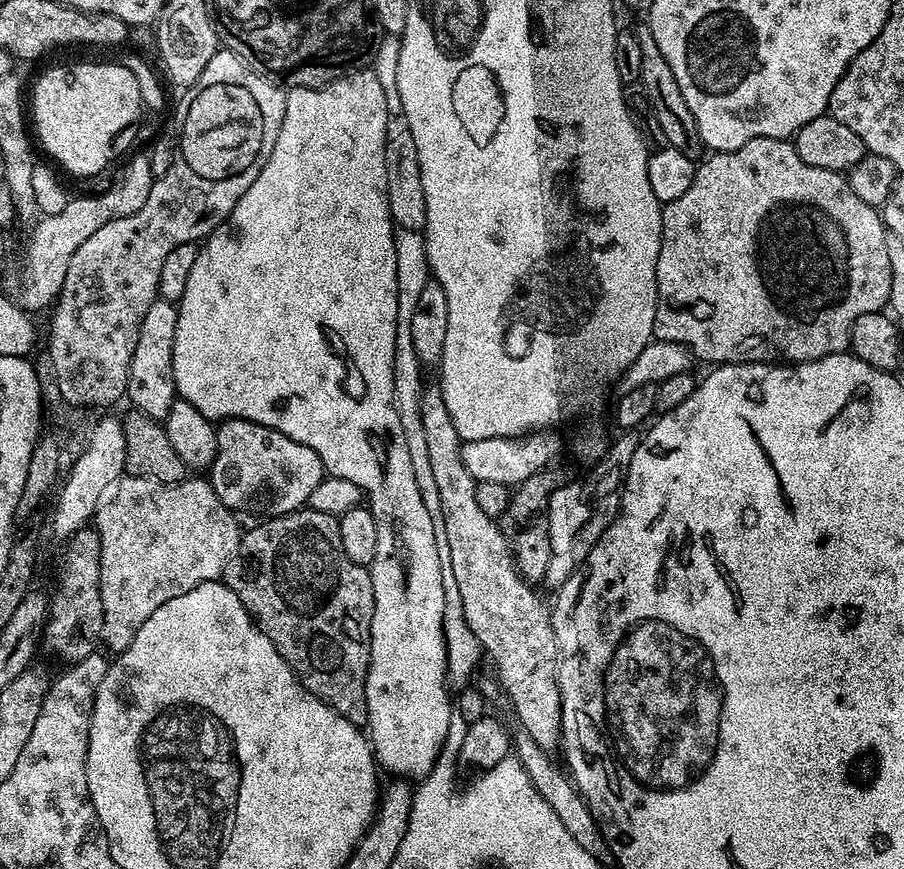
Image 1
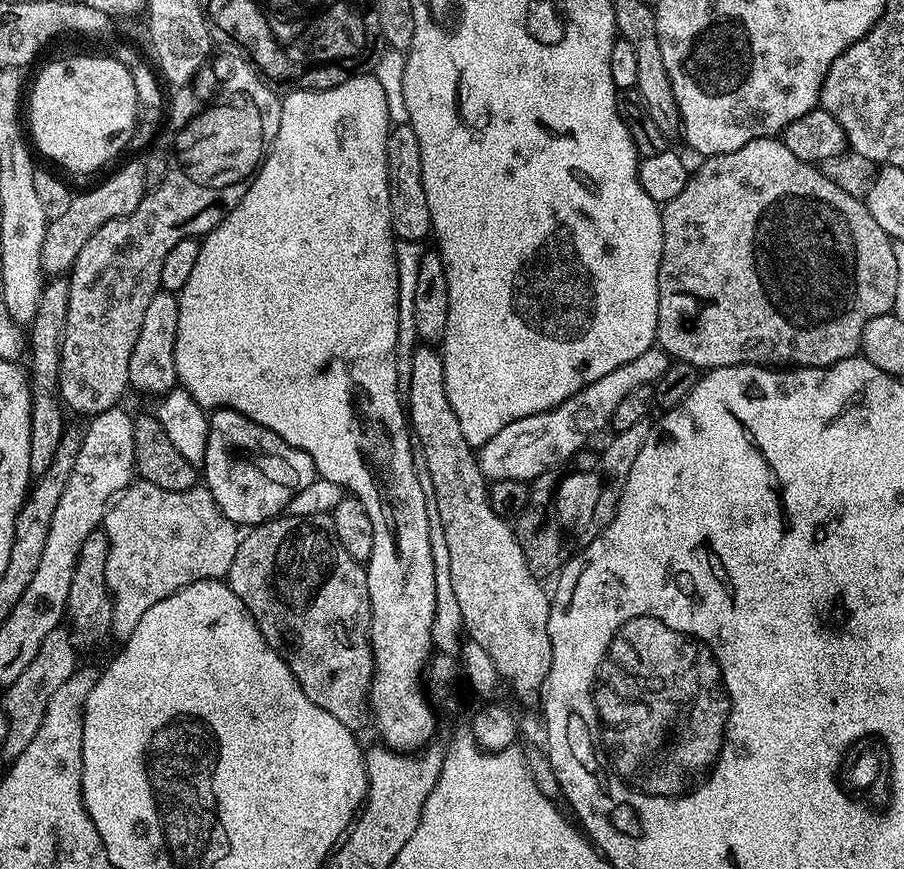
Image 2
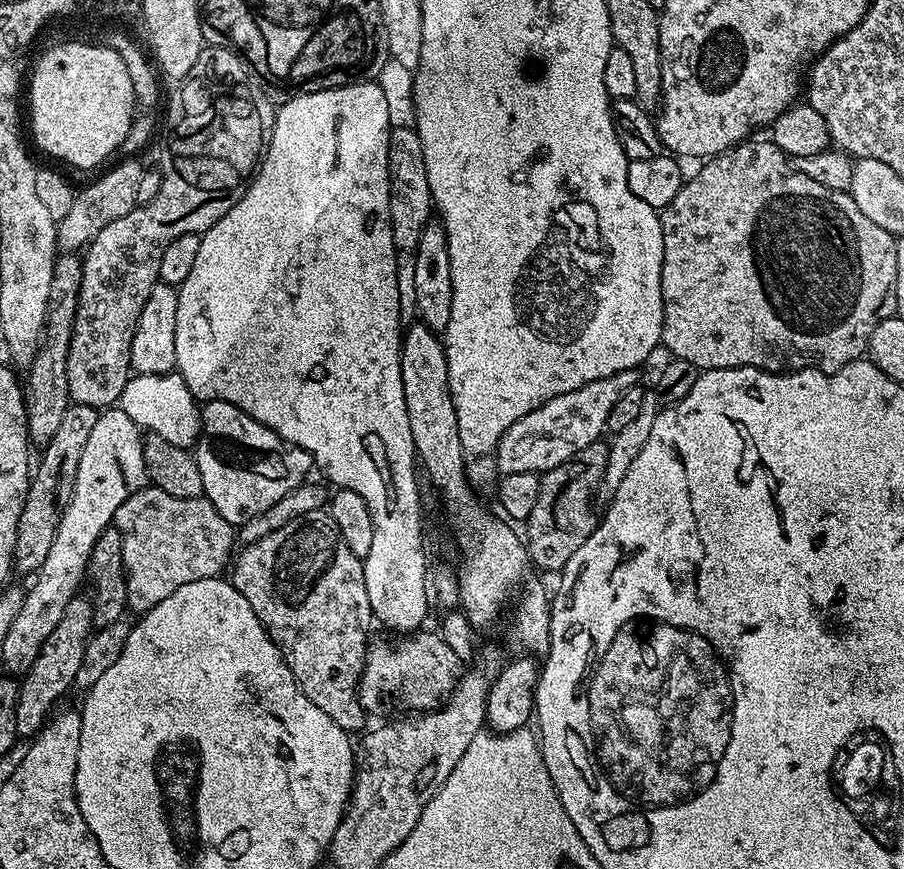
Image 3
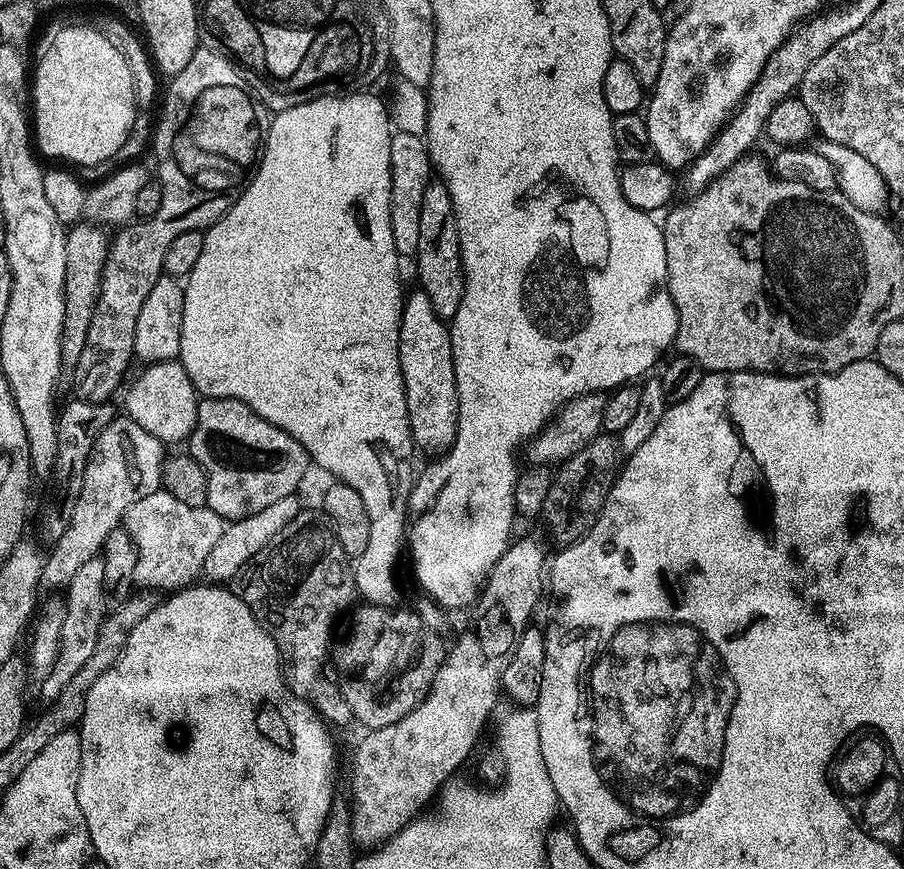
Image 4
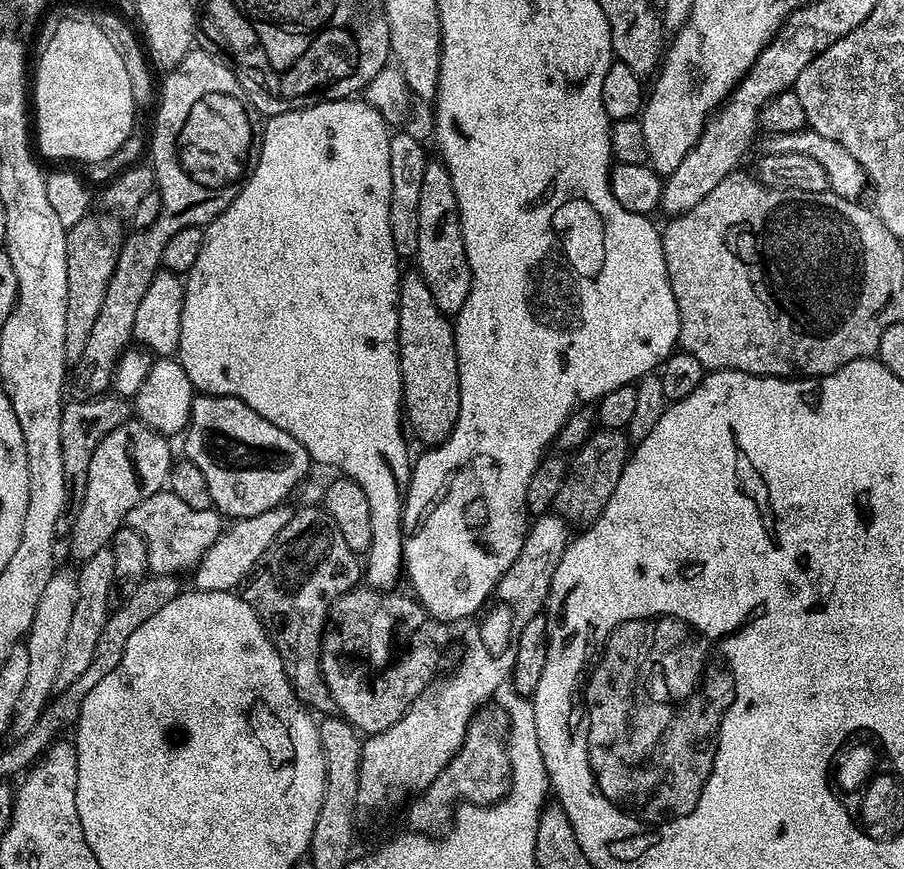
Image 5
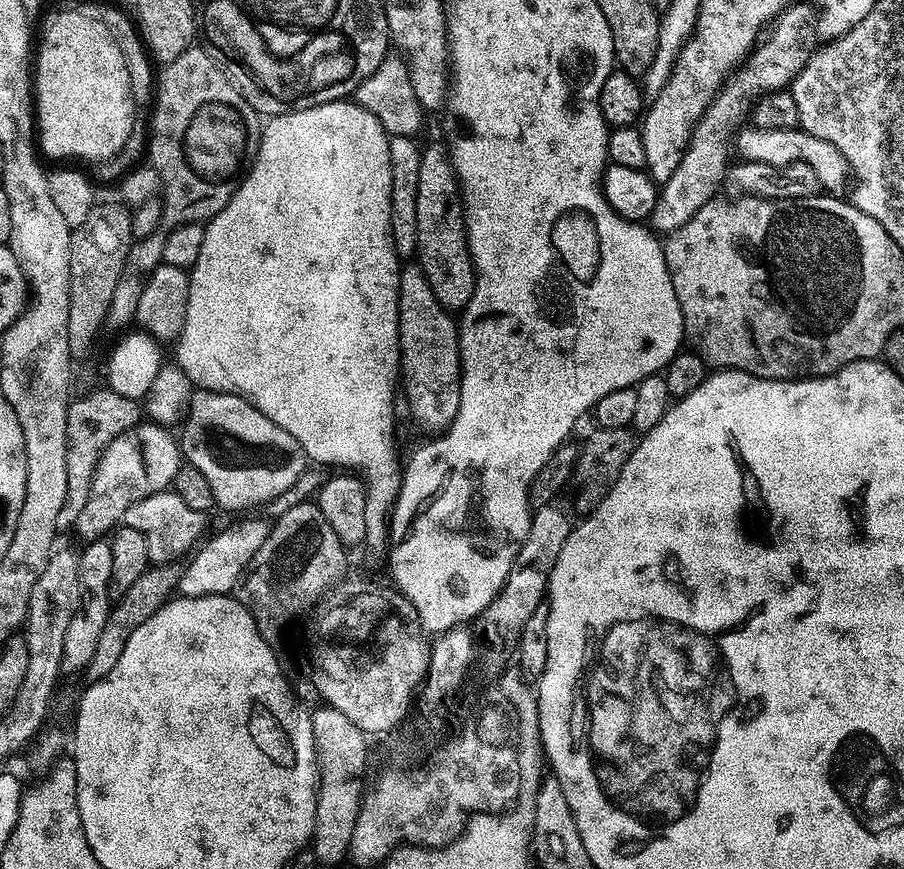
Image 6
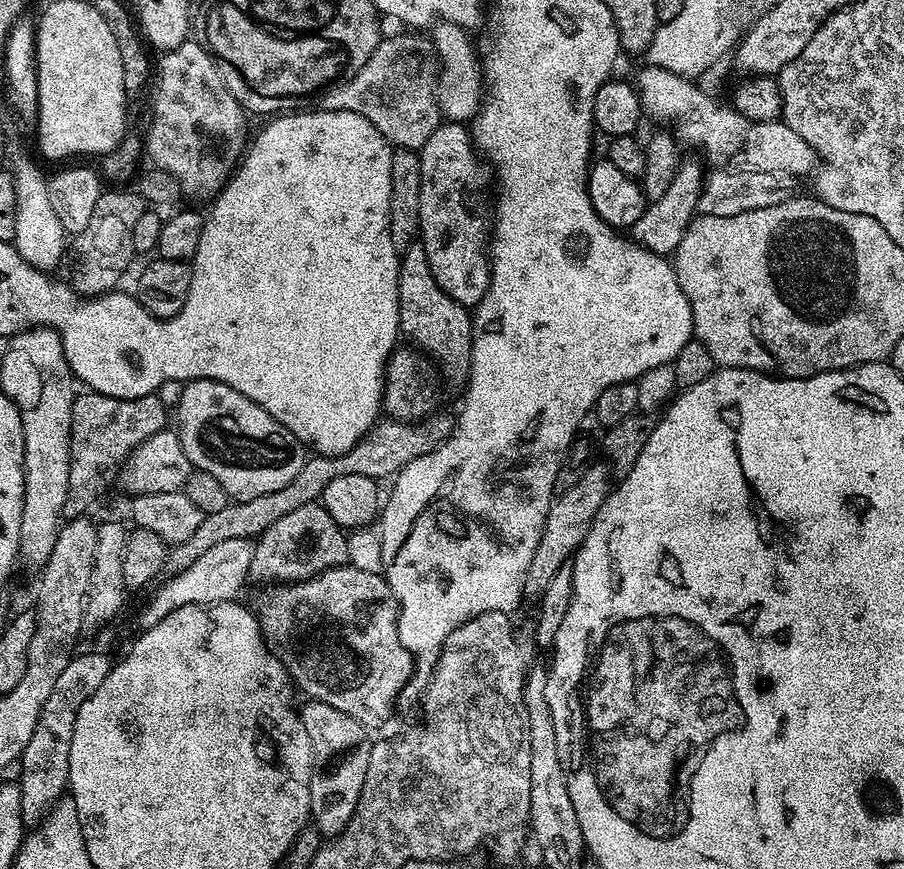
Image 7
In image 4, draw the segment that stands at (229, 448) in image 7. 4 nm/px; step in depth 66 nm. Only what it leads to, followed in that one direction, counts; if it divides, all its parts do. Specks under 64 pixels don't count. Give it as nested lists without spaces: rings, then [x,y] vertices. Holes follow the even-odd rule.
[[[210,396],[199,401],[197,424],[190,437],[191,444],[190,455],[200,463],[206,474],[207,507],[214,509],[228,522],[256,514],[258,510],[273,505],[280,498],[295,493],[299,489],[299,484],[303,482],[308,468],[310,469],[310,457],[307,450],[293,436],[278,430],[278,426],[266,422],[266,418],[254,414],[250,406],[230,398]]]

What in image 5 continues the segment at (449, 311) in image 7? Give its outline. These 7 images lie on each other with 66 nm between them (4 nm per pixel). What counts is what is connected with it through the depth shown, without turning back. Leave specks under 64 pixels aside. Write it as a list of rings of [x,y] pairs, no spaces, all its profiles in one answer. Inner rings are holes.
[[[405,271],[400,277],[400,300],[398,306],[398,346],[400,347],[400,373],[404,383],[403,411],[412,423],[418,439],[424,446],[439,446],[454,430],[460,409],[460,383],[458,382],[458,358],[456,357],[456,334],[449,317],[438,310],[438,302],[430,295],[430,286],[420,277],[419,271]]]

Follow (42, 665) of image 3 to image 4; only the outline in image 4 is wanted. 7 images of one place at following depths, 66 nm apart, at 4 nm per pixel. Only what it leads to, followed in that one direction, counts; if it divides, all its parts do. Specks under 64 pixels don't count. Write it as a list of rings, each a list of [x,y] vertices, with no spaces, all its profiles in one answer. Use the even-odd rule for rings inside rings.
[[[95,556],[90,558],[90,562],[78,566],[78,574],[74,574],[74,578],[66,586],[67,592],[68,597],[65,598],[64,609],[62,609],[62,630],[60,631],[58,654],[52,667],[43,673],[44,681],[40,684],[40,696],[45,702],[58,698],[70,678],[85,665],[94,651],[94,645],[98,642],[98,630],[106,615],[103,559]]]

